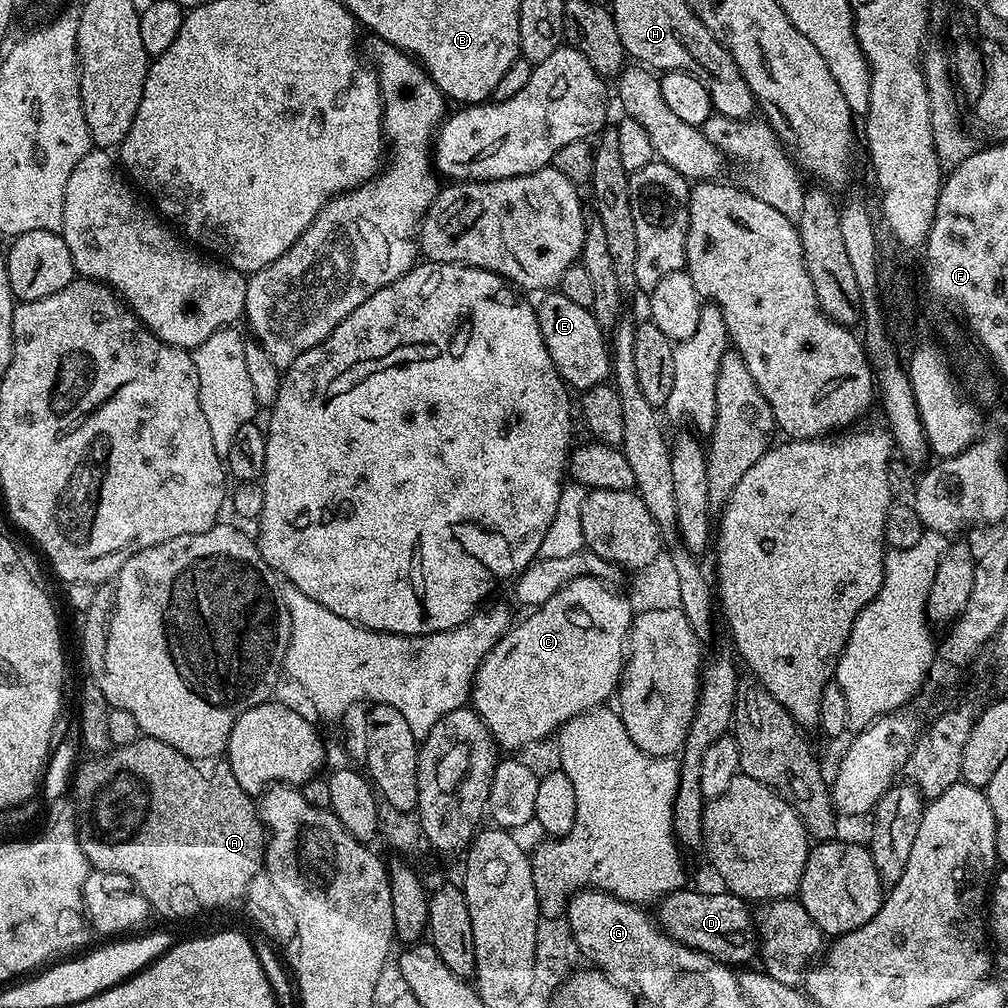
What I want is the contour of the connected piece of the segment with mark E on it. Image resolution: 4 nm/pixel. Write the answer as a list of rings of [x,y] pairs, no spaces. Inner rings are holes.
[[[558,290],[541,295],[539,300],[540,304],[537,303],[535,309],[538,326],[542,330],[542,342],[546,342],[546,350],[550,350],[550,358],[564,383],[572,390],[605,383],[612,370],[610,344],[605,329],[598,326],[592,309],[577,306]]]

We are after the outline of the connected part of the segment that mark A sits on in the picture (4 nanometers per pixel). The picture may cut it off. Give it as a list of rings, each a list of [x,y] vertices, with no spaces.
[[[141,738],[121,748],[113,747],[107,754],[96,754],[84,765],[82,763],[74,772],[74,803],[82,810],[78,816],[78,839],[86,854],[89,865],[101,874],[113,872],[116,876],[125,876],[133,880],[135,891],[141,892],[148,900],[149,909],[160,916],[169,916],[172,920],[180,920],[183,916],[196,916],[207,908],[220,908],[231,900],[239,901],[250,886],[250,878],[254,878],[265,867],[264,849],[266,847],[266,829],[261,821],[258,804],[255,799],[238,786],[238,778],[234,778],[234,770],[224,758],[190,758],[174,746],[166,746],[166,742],[158,742],[151,738]]]

